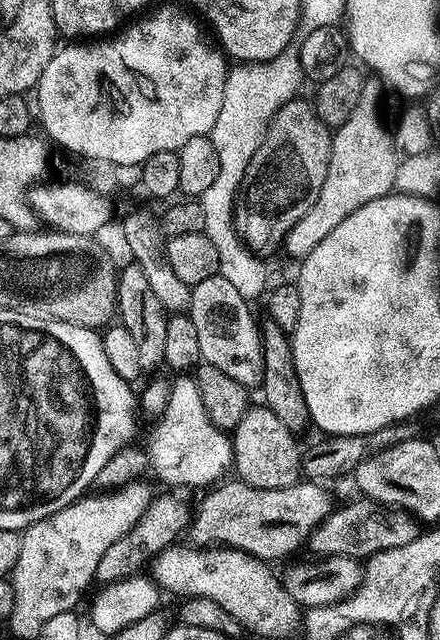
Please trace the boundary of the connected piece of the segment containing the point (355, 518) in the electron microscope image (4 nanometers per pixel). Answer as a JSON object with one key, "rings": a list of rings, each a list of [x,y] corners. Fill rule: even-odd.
{"rings":[[[367,501],[362,502],[347,503],[344,507],[336,506],[331,515],[325,517],[321,525],[317,525],[309,540],[312,556],[344,555],[350,559],[366,561],[385,549],[401,549],[401,545],[409,545],[409,541],[413,541],[420,535],[420,520],[416,519],[410,511],[386,505],[375,509],[379,511],[371,511],[372,504]]]}

